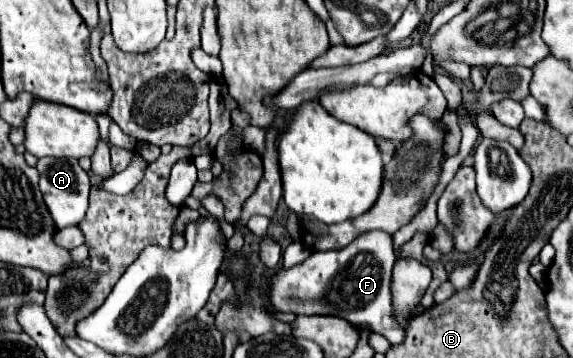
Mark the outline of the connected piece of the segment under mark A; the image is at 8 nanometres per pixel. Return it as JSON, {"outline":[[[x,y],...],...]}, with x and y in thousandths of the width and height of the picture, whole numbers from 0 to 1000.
{"outline":[[[68,441],[65,447],[65,480],[72,492],[72,536],[79,553],[79,570],[92,603],[92,620],[99,637],[113,631],[134,631],[138,615],[148,603],[155,575],[155,492],[138,464],[134,447],[99,447],[99,441]]]}

